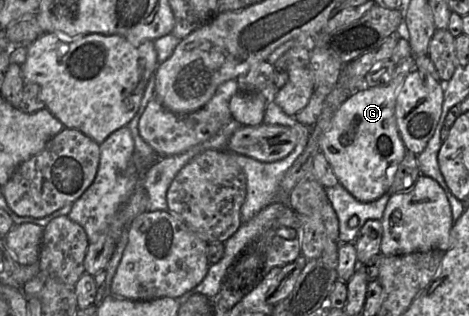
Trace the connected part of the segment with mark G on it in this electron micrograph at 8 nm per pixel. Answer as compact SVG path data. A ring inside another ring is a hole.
M410 55L396 65L387 85L363 86L351 94L318 140L319 150L325 155L339 183L361 202L375 201L388 192L407 152L397 127L395 104L406 76L415 68L414 56Z

